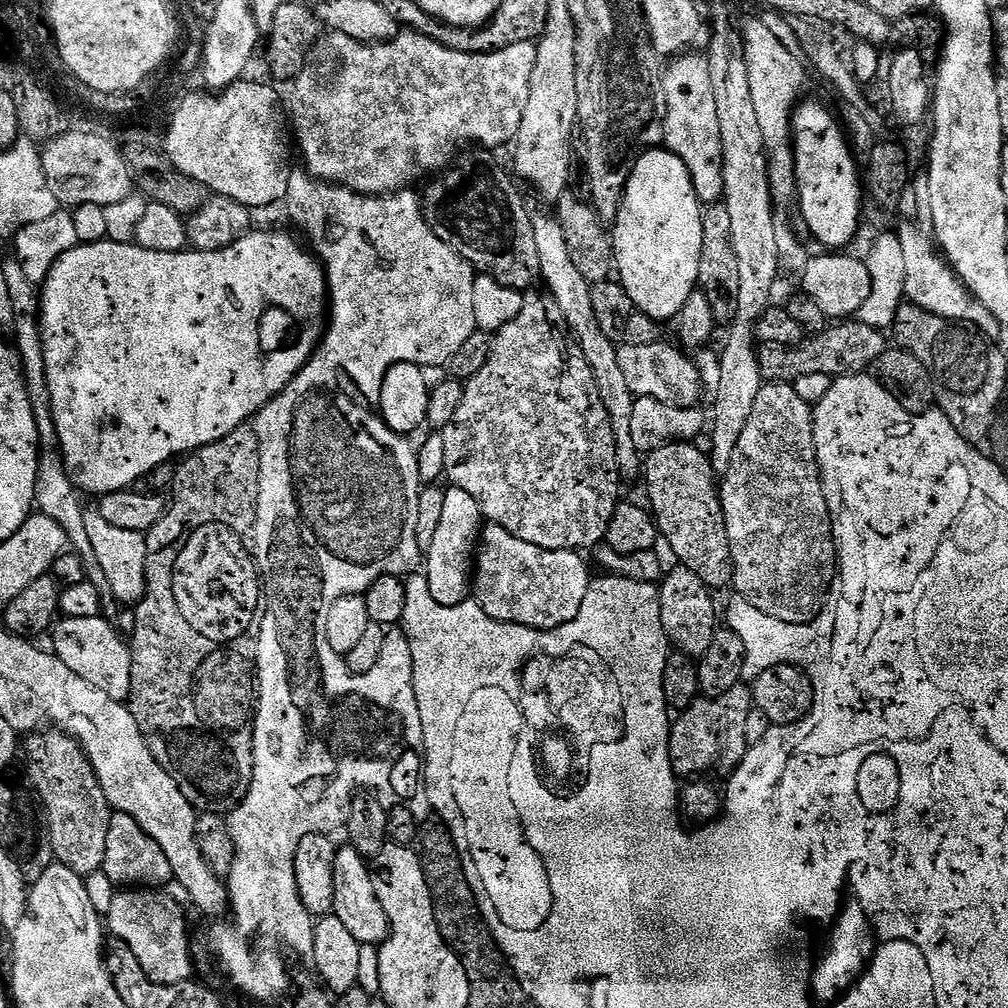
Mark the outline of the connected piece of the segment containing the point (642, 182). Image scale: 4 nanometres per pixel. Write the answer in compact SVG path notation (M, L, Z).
M653 148L636 160L628 179L628 190L620 203L620 212L611 229L614 272L618 282L634 298L634 306L657 322L671 322L686 306L686 298L697 291L700 283L700 259L702 258L702 205L694 194L694 186L682 158L665 150Z

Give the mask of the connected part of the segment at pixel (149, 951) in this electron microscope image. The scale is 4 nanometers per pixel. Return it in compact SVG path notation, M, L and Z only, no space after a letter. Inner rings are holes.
M139 889L122 890L117 893L111 910L106 914L109 931L118 936L135 957L138 958L141 973L153 984L176 985L193 977L194 964L188 938L186 916L177 900L164 890Z

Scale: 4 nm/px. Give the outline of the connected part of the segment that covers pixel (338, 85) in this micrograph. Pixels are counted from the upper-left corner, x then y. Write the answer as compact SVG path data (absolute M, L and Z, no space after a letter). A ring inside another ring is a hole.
M411 30L397 31L391 40L378 44L364 44L361 40L350 38L341 32L328 32L321 35L314 47L308 63L296 76L292 92L292 112L290 108L290 128L294 140L300 143L300 152L304 155L303 167L319 180L330 184L339 184L341 188L353 188L364 196L383 196L407 189L415 180L423 176L431 177L449 167L448 159L452 156L456 144L472 143L484 150L496 150L499 144L511 145L522 126L522 114L526 114L526 102L530 102L530 80L536 66L535 43L510 46L507 50L498 50L494 54L462 54L454 50L446 50L438 42L426 38Z

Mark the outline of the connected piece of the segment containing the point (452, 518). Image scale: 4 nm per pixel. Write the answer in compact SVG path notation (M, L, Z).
M449 487L446 503L442 506L442 519L438 531L434 533L434 542L426 550L426 575L434 602L449 608L469 599L474 588L474 557L481 531L482 517L478 502L463 489Z

